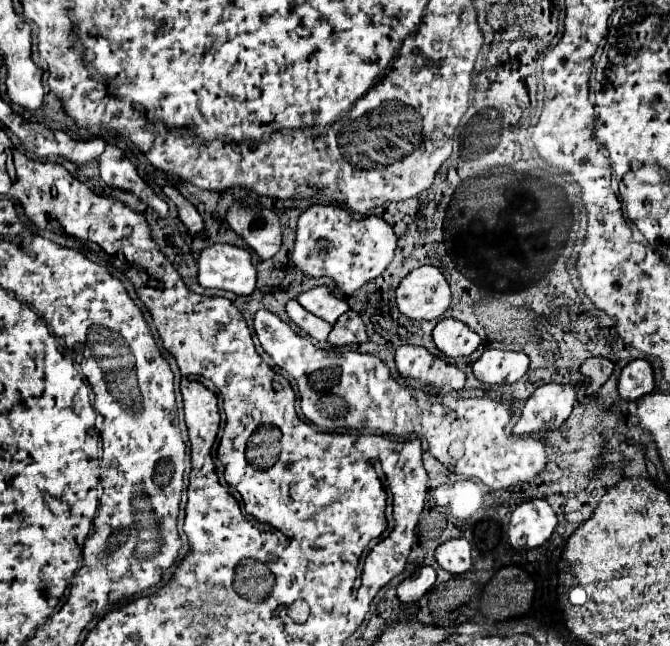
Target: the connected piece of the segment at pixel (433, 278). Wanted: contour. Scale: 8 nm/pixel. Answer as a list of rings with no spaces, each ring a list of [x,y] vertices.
[[[437,266],[413,270],[397,288],[397,306],[413,320],[435,320],[449,308],[449,302],[451,290]]]

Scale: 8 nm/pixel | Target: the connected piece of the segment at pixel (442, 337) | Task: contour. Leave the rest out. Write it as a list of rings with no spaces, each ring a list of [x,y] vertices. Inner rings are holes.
[[[443,318],[433,330],[433,340],[447,358],[469,356],[481,344],[479,334],[455,318]]]

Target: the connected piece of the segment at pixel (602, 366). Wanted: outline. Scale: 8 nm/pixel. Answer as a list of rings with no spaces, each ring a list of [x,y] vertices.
[[[587,358],[581,366],[581,374],[585,374],[589,378],[589,388],[587,394],[595,394],[613,374],[615,362],[607,360],[607,358]]]

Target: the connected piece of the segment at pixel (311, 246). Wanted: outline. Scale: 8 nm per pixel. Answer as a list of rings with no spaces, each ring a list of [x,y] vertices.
[[[309,206],[297,224],[297,238],[293,250],[293,262],[309,276],[331,276],[339,290],[351,296],[369,280],[377,278],[393,260],[397,236],[391,226],[377,216],[355,220],[347,210],[339,206]]]

